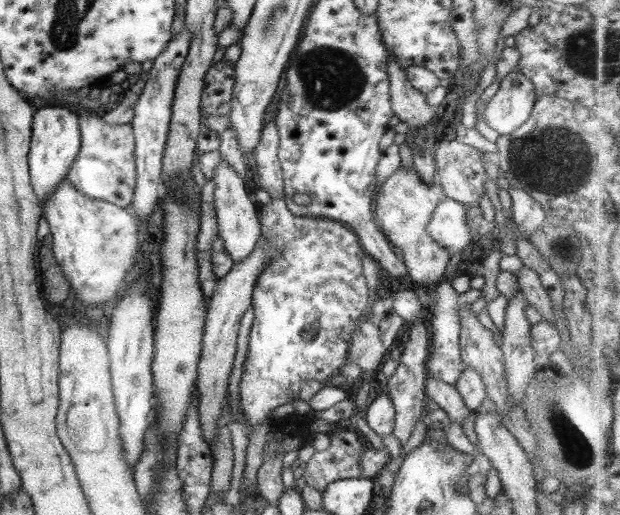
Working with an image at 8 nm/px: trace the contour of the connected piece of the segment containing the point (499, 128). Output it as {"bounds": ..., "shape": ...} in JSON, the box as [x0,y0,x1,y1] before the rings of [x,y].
{"bounds":[484,69,536,135],"shape":[[[516,69],[510,71],[487,101],[484,122],[497,135],[508,135],[529,117],[536,98],[531,81]]]}

